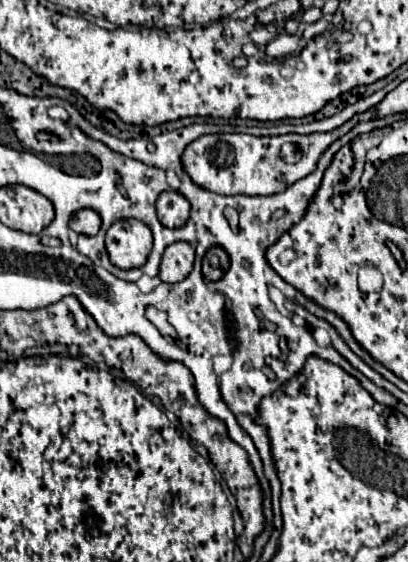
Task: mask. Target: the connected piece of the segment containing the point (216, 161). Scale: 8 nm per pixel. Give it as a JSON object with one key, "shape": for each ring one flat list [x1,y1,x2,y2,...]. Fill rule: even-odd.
{"shape":[[357,116,347,120,343,126,325,132,325,134,285,134,285,136,249,136,249,134,211,134,201,136,187,146,183,152,183,166,191,180,205,190,217,194,247,194,247,196,269,196,277,192,285,192,293,182,309,176,317,168,317,160,321,154,341,136,345,136,355,124],[285,142,305,144,307,162,303,164,287,164,281,160,279,152]]}

